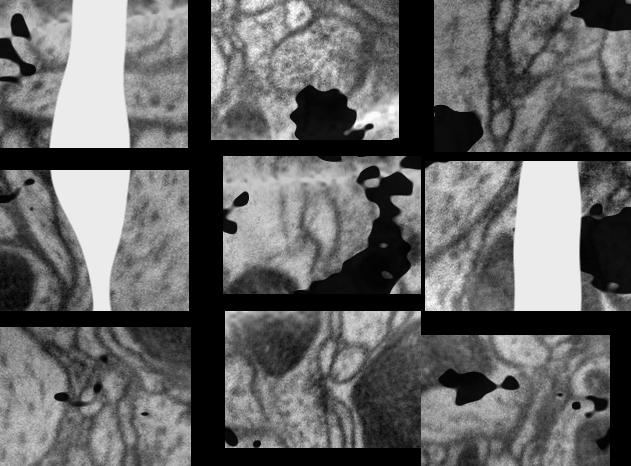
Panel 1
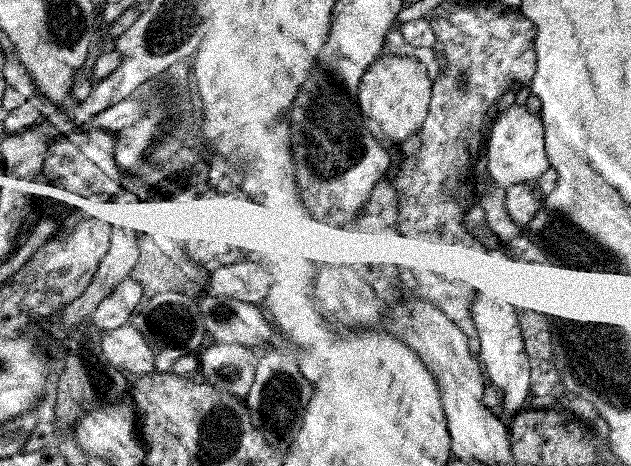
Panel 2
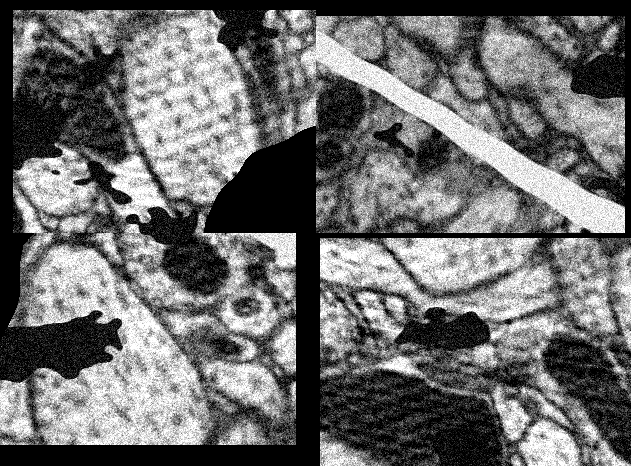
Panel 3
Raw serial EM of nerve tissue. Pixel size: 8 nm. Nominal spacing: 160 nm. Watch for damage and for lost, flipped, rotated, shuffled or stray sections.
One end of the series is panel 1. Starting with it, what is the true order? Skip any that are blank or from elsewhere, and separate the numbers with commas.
1, 3, 2

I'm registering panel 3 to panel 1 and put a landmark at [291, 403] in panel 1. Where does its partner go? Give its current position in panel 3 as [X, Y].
[512, 343]

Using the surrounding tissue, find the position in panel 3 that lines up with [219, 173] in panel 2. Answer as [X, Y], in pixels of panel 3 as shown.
[402, 211]

